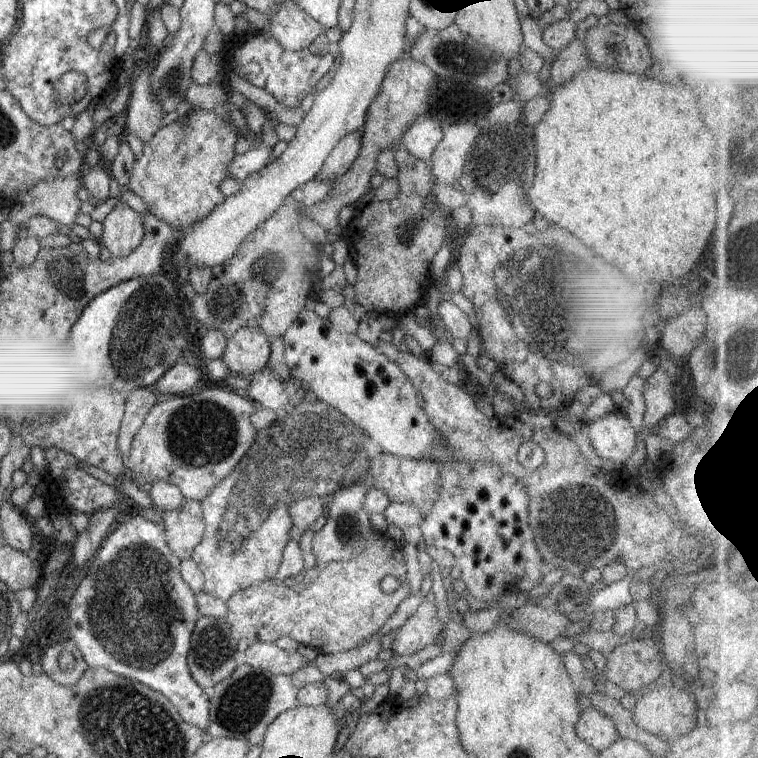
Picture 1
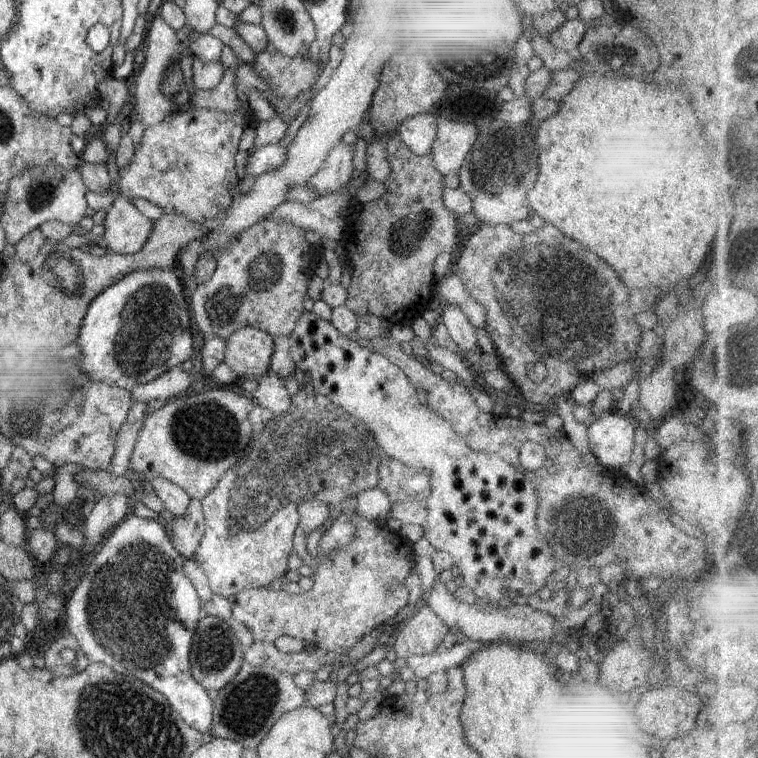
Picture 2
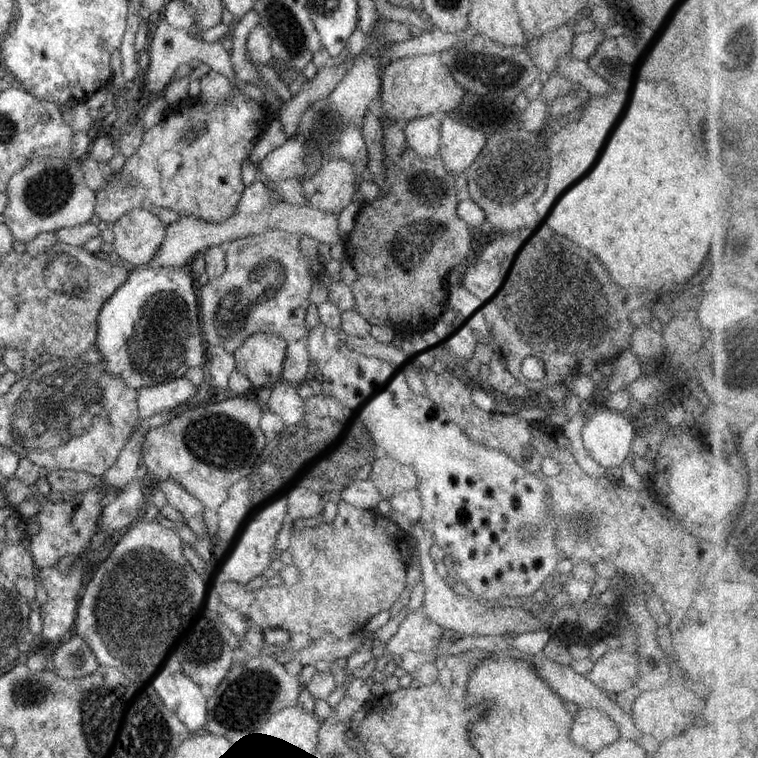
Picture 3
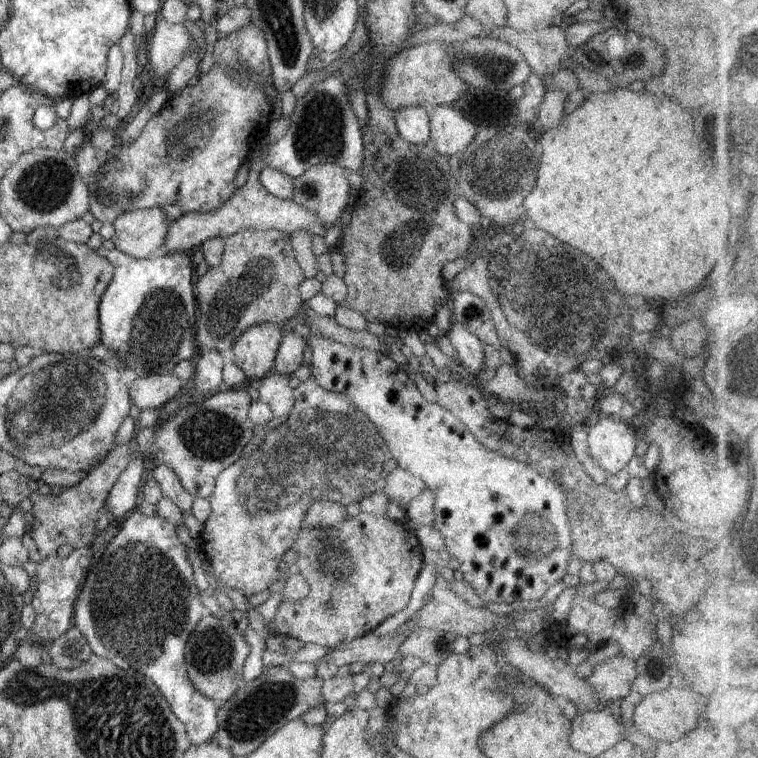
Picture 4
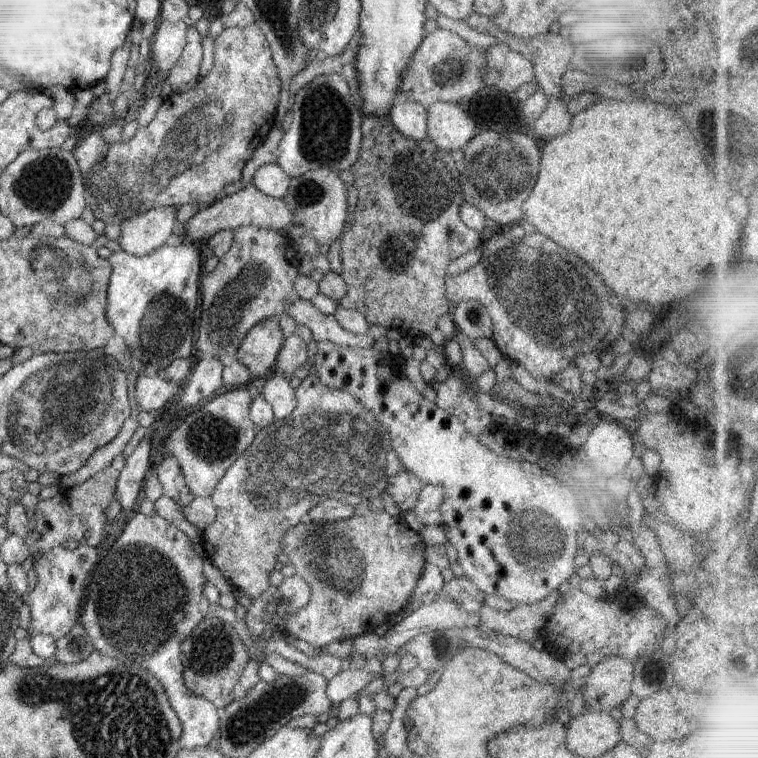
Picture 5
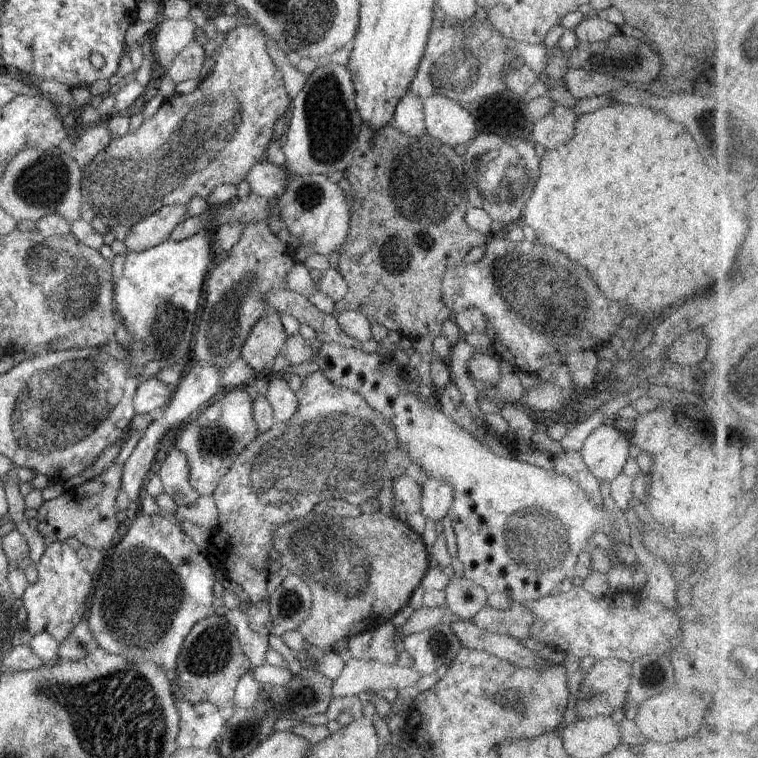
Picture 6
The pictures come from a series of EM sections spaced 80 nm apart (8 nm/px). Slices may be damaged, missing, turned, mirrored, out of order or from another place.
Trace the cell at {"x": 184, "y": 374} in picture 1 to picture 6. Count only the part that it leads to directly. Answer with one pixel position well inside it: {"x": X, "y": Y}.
{"x": 152, "y": 394}

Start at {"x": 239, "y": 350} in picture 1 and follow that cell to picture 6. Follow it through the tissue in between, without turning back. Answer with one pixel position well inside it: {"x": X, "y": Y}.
{"x": 267, "y": 340}

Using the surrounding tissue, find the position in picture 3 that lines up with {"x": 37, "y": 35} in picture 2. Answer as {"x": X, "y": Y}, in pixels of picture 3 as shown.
{"x": 39, "y": 37}

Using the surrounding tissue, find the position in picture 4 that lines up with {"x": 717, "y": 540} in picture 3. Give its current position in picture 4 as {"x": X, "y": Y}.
{"x": 720, "y": 542}

